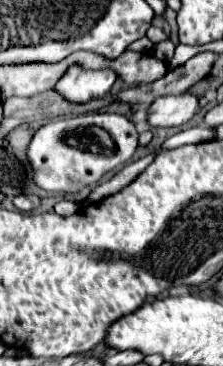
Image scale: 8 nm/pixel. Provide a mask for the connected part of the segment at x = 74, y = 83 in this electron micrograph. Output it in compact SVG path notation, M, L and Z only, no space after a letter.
M73 67L63 75L63 79L55 85L55 89L69 101L85 103L89 99L107 95L115 79L117 79L117 73L109 67L99 69L99 71L87 71L81 67Z

